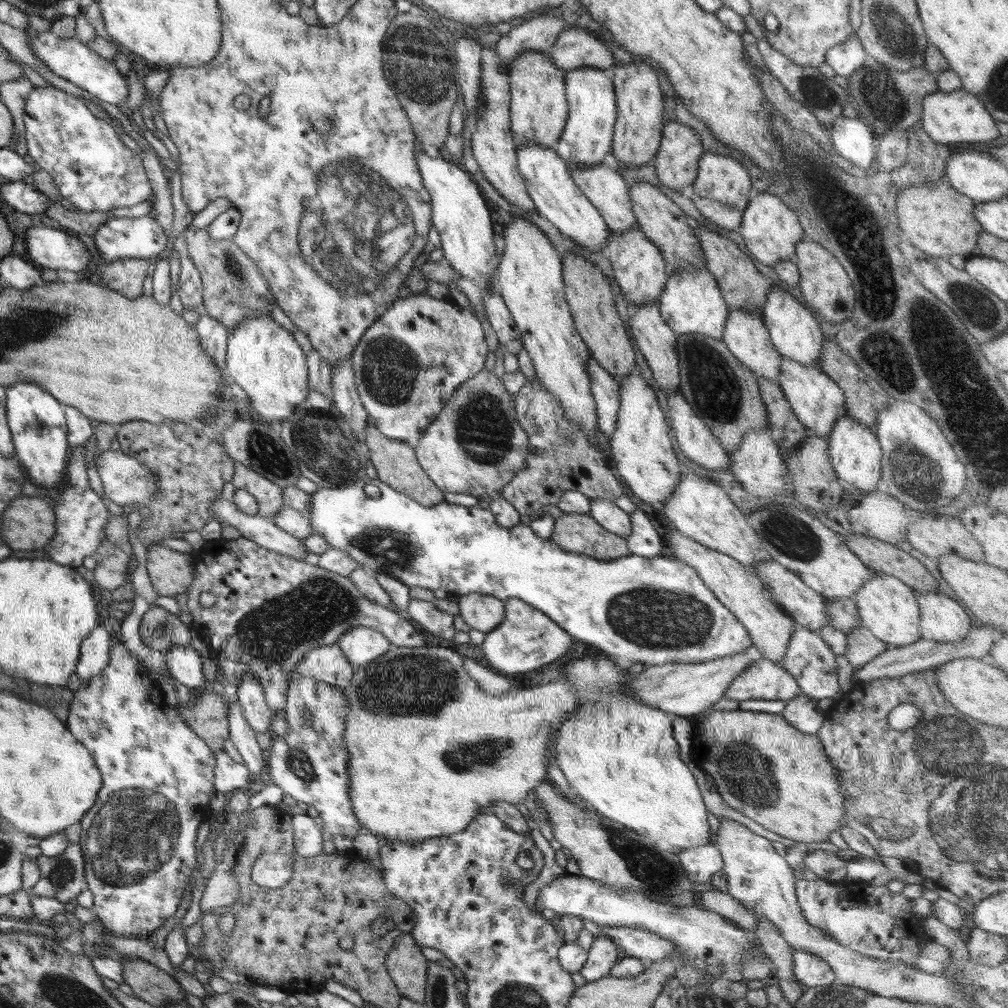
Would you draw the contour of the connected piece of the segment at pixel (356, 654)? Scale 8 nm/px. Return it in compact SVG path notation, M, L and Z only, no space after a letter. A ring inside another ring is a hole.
M362 626L348 630L337 638L336 643L346 655L354 672L363 669L371 660L392 648L386 636Z

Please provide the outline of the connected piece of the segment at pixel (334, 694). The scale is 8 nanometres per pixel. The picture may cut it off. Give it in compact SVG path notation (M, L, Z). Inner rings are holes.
M298 678L296 682L290 682L284 707L288 730L284 735L275 735L266 756L268 774L273 784L297 802L316 808L324 822L324 838L329 841L330 834L332 838L340 835L354 840L364 829L353 815L348 796L349 754L343 734L349 705L344 690L326 682L313 678Z

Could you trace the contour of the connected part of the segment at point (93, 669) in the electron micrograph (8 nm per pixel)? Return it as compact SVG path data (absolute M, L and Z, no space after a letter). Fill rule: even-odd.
M104 627L94 628L80 647L80 656L75 668L81 680L96 676L108 663L110 634Z

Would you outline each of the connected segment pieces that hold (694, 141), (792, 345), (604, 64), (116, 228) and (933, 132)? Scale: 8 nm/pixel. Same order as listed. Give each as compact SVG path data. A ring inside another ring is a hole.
M666 121L660 149L655 155L658 180L672 190L682 191L683 188L690 186L695 181L699 169L699 160L704 154L704 146L696 132L684 124Z
M771 287L763 306L762 315L770 340L781 357L788 357L802 366L819 368L818 359L820 359L820 351L822 351L825 339L812 311L806 309L787 291Z
M579 26L562 31L547 52L564 73L583 66L607 69L615 62L608 47L593 32Z
M150 216L138 217L130 222L126 218L109 219L92 237L94 237L100 258L106 262L114 262L124 257L146 258L149 261L159 258L166 252L168 240L163 228Z
M966 90L952 92L938 91L926 95L923 102L923 116L919 127L934 140L934 142L947 143L980 143L996 140L1000 133L994 118L986 111L984 104L976 99L974 94Z

